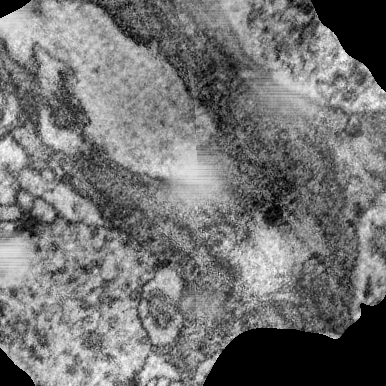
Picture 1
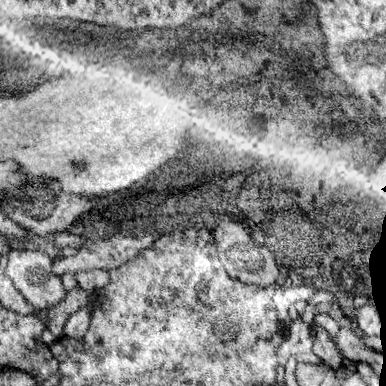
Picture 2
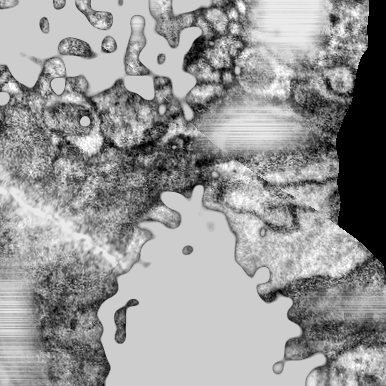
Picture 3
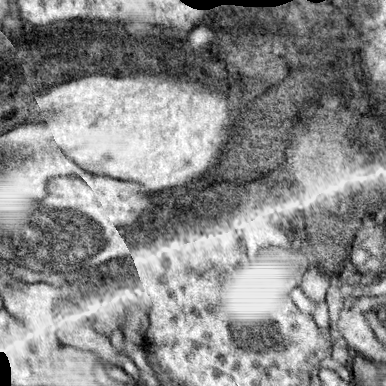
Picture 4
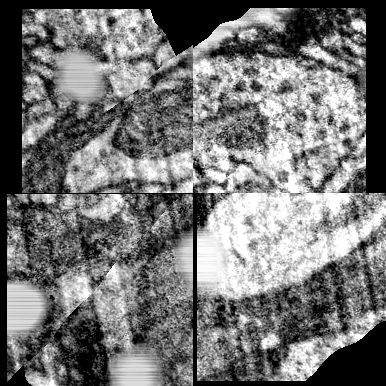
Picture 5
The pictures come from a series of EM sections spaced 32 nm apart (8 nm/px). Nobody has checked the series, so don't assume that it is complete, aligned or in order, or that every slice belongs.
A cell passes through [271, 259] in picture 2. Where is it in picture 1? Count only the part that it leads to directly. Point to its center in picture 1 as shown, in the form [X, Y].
[160, 317]

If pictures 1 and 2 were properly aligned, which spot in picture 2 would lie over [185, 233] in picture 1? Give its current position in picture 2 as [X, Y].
[204, 188]

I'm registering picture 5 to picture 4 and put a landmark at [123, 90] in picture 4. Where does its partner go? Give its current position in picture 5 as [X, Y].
[315, 255]

